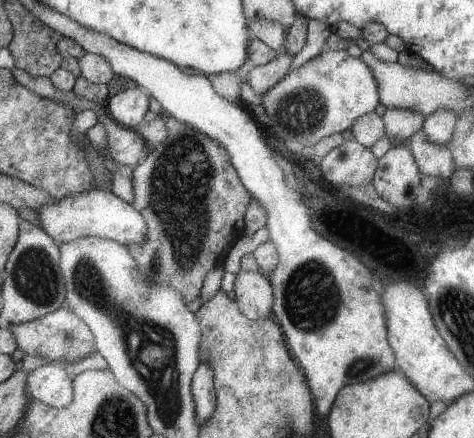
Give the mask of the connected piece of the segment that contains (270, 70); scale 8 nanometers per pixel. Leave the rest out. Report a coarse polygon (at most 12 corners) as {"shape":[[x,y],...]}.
{"shape":[[280,48],[272,62],[248,72],[246,82],[263,96],[289,71],[294,54]]}

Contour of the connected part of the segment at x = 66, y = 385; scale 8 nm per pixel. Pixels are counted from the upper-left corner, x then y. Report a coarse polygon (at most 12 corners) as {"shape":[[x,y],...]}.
{"shape":[[62,363],[32,371],[32,401],[56,408],[75,400],[75,379]]}

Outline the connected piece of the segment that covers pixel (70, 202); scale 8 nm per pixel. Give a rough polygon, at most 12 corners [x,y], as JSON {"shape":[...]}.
{"shape":[[92,189],[37,212],[62,246],[86,237],[142,244],[147,221]]}

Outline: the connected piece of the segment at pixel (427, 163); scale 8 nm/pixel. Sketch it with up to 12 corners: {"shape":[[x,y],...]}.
{"shape":[[420,129],[408,140],[424,176],[450,178],[456,164],[445,146]]}

